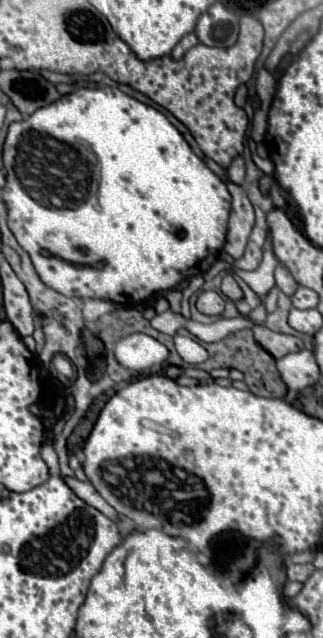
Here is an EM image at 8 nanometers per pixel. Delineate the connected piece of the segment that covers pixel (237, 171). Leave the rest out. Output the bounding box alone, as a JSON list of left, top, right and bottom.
[227,155,245,185]

